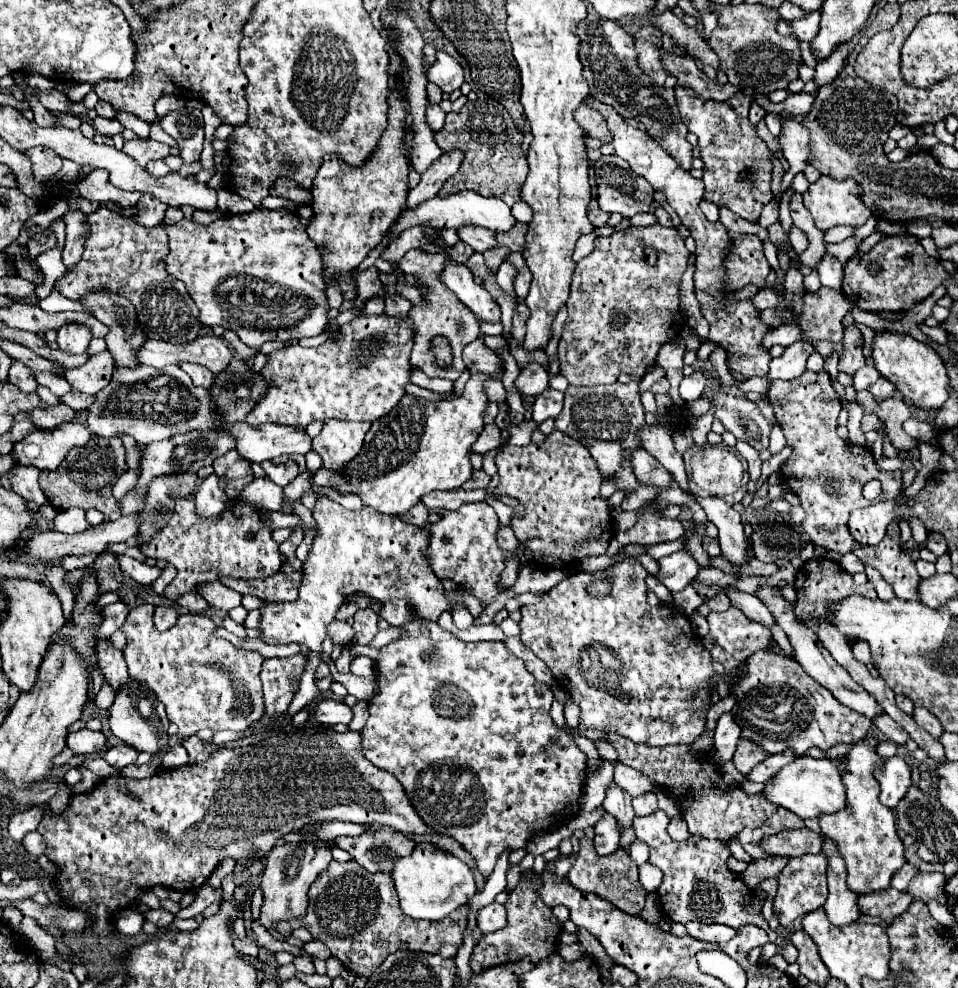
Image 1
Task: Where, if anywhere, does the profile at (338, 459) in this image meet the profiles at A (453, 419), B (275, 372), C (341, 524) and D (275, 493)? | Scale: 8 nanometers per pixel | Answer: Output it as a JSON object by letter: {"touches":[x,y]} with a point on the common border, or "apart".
{"A":{"touches":[353,460]},"B":{"touches":[347,420]},"C":"apart","D":"apart"}

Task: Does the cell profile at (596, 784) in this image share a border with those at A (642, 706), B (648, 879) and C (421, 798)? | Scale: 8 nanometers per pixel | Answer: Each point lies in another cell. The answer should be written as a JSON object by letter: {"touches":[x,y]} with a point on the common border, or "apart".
{"A":"apart","B":"apart","C":{"touches":[581,790]}}

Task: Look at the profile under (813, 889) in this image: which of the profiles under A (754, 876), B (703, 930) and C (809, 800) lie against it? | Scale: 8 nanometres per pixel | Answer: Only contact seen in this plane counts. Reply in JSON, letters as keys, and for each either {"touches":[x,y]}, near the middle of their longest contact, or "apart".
{"A":{"touches":[784,867]},"B":"apart","C":"apart"}

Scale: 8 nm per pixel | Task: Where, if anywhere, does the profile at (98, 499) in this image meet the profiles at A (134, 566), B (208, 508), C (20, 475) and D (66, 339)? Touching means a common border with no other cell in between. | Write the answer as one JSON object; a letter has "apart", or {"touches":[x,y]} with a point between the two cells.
{"A":"apart","B":"apart","C":{"touches":[41,488]},"D":"apart"}

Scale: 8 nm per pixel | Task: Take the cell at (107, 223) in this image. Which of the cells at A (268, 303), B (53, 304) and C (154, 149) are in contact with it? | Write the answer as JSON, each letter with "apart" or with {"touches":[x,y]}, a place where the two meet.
{"A":{"touches":[180,279]},"B":{"touches":[65,296]},"C":"apart"}

